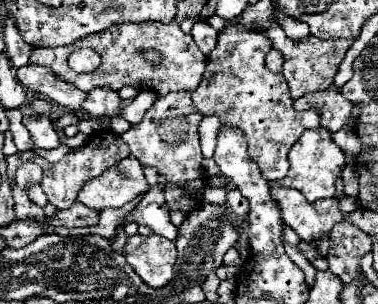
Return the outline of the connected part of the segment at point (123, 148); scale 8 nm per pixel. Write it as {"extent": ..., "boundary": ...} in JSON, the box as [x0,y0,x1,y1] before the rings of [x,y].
{"extent":[37,130,129,210],"boundary":[[[101,130],[101,132],[95,134],[95,138],[89,138],[87,146],[67,154],[57,164],[49,164],[45,158],[37,156],[37,164],[43,168],[41,188],[43,188],[43,192],[47,194],[49,202],[53,206],[57,206],[59,210],[65,210],[65,208],[69,208],[77,200],[77,194],[81,192],[81,188],[83,188],[83,184],[87,180],[103,174],[105,170],[109,170],[111,166],[115,166],[117,162],[121,162],[127,156],[129,156],[129,150],[127,150],[127,144],[121,140],[121,136],[117,136],[111,130]]]}

